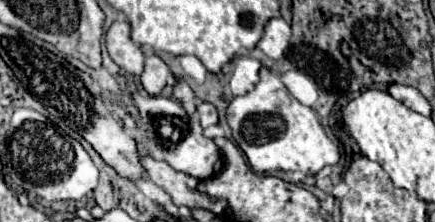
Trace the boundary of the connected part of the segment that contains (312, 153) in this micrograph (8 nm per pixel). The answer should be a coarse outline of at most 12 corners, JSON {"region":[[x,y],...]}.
{"region":[[267,67],[227,123],[255,173],[317,175],[339,149]]}

